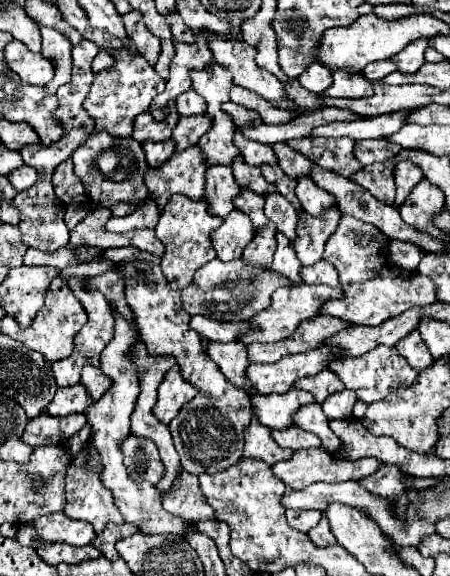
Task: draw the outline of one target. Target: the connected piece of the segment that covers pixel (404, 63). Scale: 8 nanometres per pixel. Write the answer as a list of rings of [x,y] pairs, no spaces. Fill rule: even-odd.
[[[417,39],[417,43],[411,43],[409,47],[393,55],[391,61],[397,65],[397,71],[401,73],[417,73],[425,63],[425,57],[423,57],[425,49],[427,49],[425,39]]]

